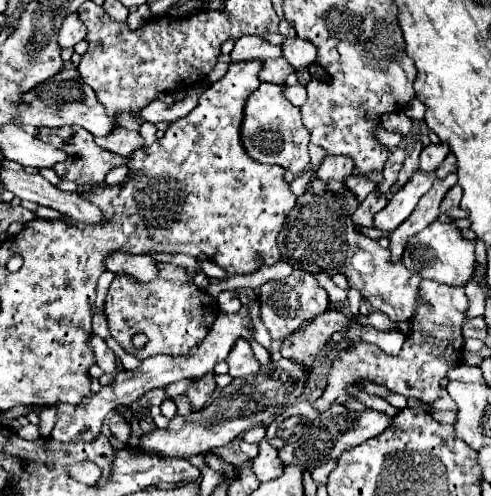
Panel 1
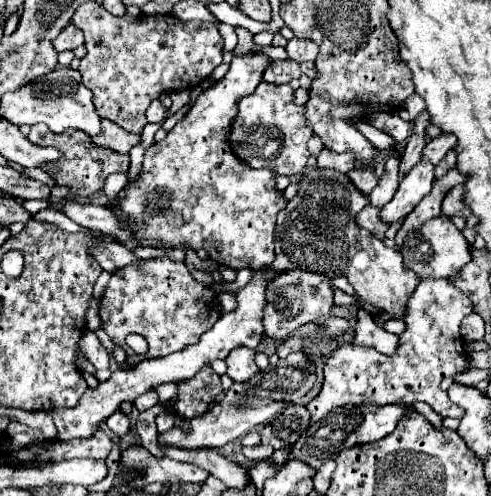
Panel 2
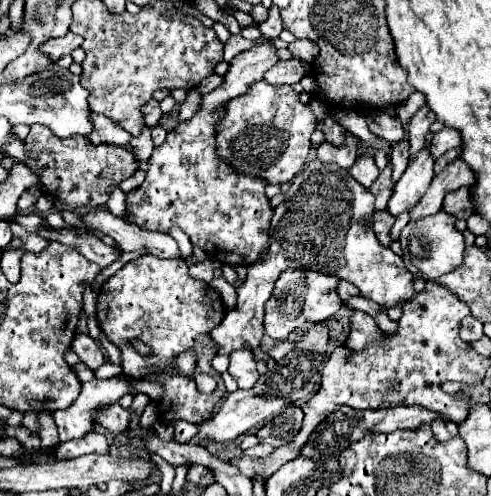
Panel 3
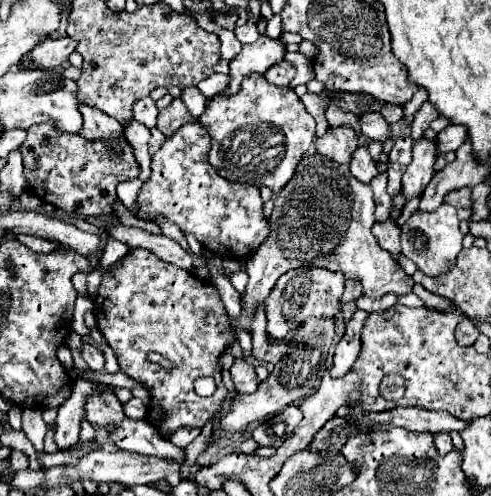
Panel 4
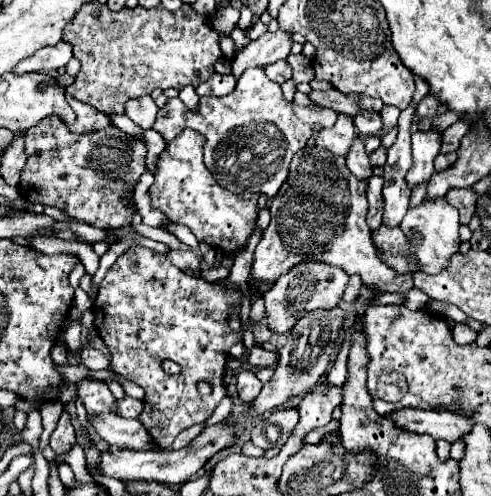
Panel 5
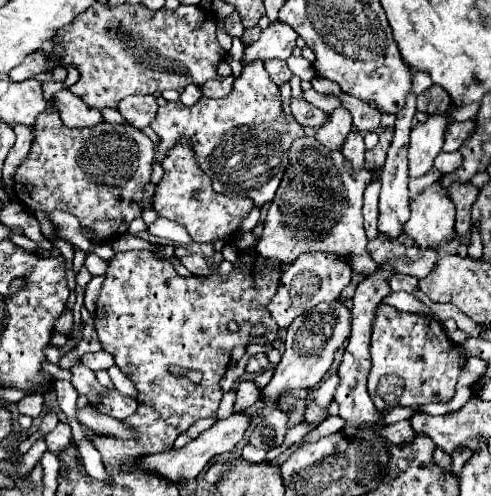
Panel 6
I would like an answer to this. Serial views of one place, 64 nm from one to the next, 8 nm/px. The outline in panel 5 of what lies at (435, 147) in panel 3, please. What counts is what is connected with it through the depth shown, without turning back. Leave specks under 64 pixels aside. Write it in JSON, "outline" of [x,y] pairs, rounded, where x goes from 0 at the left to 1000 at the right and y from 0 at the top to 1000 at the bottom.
{"outline":[[[933,242],[929,250],[921,250],[916,258],[908,258],[900,266],[900,306],[912,310],[912,306],[929,306],[933,294],[937,294],[937,282],[945,278],[945,270],[953,266],[953,250],[945,250],[945,242]]]}

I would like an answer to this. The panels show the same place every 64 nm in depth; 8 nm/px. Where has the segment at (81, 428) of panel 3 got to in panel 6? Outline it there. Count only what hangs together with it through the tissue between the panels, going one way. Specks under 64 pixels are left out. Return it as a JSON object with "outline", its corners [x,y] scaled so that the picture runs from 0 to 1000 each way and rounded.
{"outline":[[[118,851],[118,859],[94,879],[94,895],[98,895],[98,907],[114,919],[122,919],[122,911],[134,911],[147,899],[143,859],[130,851]]]}

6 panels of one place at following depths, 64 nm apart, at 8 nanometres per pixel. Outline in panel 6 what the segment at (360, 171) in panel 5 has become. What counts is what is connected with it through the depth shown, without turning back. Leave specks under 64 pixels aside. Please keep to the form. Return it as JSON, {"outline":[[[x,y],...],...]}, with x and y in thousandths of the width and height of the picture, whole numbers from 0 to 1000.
{"outline":[[[721,266],[709,270],[709,282],[701,286],[697,310],[705,315],[705,323],[713,327],[713,335],[717,335],[721,343],[737,343],[737,339],[741,339],[741,327],[745,327],[741,306],[745,306],[745,298],[741,298],[737,270],[721,270]]]}

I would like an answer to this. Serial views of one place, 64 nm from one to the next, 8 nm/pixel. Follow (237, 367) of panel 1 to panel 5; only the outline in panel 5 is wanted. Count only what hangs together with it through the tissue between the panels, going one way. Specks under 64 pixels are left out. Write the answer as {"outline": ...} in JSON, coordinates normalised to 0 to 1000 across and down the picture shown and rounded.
{"outline":[[[485,742],[481,746],[481,786],[493,810],[517,806],[534,782],[534,770],[521,762],[521,754],[509,742]]]}

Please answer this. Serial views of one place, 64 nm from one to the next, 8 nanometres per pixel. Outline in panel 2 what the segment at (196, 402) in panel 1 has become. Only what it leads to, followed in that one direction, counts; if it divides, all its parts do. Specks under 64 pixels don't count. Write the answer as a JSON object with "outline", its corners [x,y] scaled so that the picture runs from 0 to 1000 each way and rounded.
{"outline":[[[430,738],[413,742],[395,762],[363,770],[358,802],[346,806],[346,827],[371,835],[375,843],[407,839],[407,831],[424,827],[432,806],[452,790],[448,758]]]}

